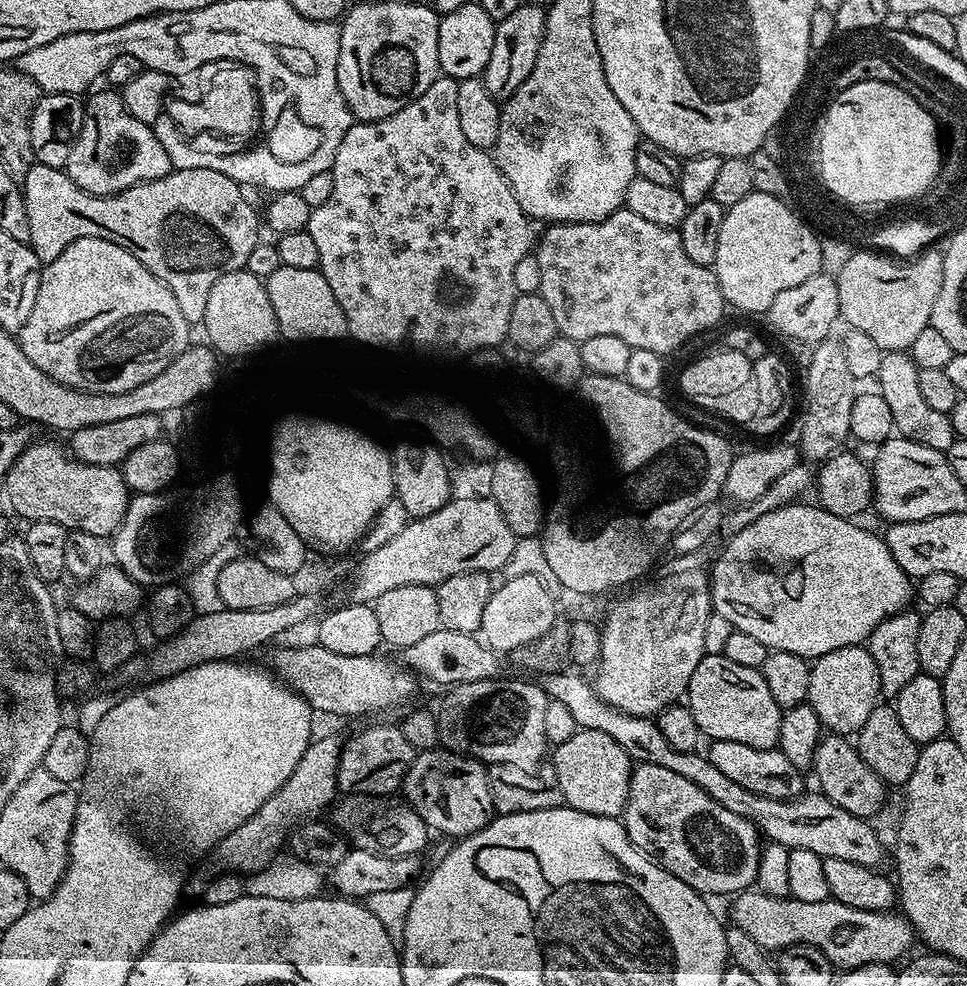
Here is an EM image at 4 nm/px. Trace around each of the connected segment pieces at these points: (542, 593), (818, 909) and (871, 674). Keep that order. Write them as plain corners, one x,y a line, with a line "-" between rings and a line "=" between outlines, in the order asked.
536,576
510,577
502,590
492,592
486,610
482,610
479,630
488,647
501,654
511,654
518,646
526,646
557,627
556,600
548,593
546,584
=
759,890
741,892
732,904
731,923
746,930
758,946
776,954
791,944
805,944
822,950
825,958
837,969
851,970
867,964
891,965
899,956
907,957
918,937
912,924
895,911
871,912
846,906
834,899
822,902
798,902
791,898
768,896
=
867,647
830,650
830,654
815,657
811,666
806,703
812,707
814,714
818,714
821,725
829,733
845,738
859,732
862,722
870,718
870,710
874,710
882,700
878,666
874,666
874,658

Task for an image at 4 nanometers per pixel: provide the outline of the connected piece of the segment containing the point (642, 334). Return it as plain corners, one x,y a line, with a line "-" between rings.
626,207
619,208
614,214
598,222
582,222
581,220
552,222
545,228
548,229
541,236
539,233
538,243
534,248
534,255
538,258
538,267
542,269
542,286
538,295
544,299
546,306
550,306
550,311
554,313
556,330
561,336
579,342
586,338
598,338
598,334
614,334
616,338
622,338
622,342
626,342
633,349
654,350
654,354
667,357
668,352
678,351
687,340
692,340
699,332
714,327
724,316
726,305
720,283
716,280
715,271
707,264
699,264
690,259
690,254
682,250
682,238
675,228
658,226
658,222
649,222
647,218
634,214

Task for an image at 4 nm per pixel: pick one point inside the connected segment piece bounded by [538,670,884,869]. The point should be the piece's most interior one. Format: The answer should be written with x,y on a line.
809,822

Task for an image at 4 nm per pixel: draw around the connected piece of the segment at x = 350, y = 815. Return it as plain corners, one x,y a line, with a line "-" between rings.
348,794
343,799
344,801
340,800
335,805
337,808
334,824
347,837
352,848
361,848
379,856
415,856
423,853
423,848
428,844
430,829
407,802
399,799
396,801
396,798
359,794

